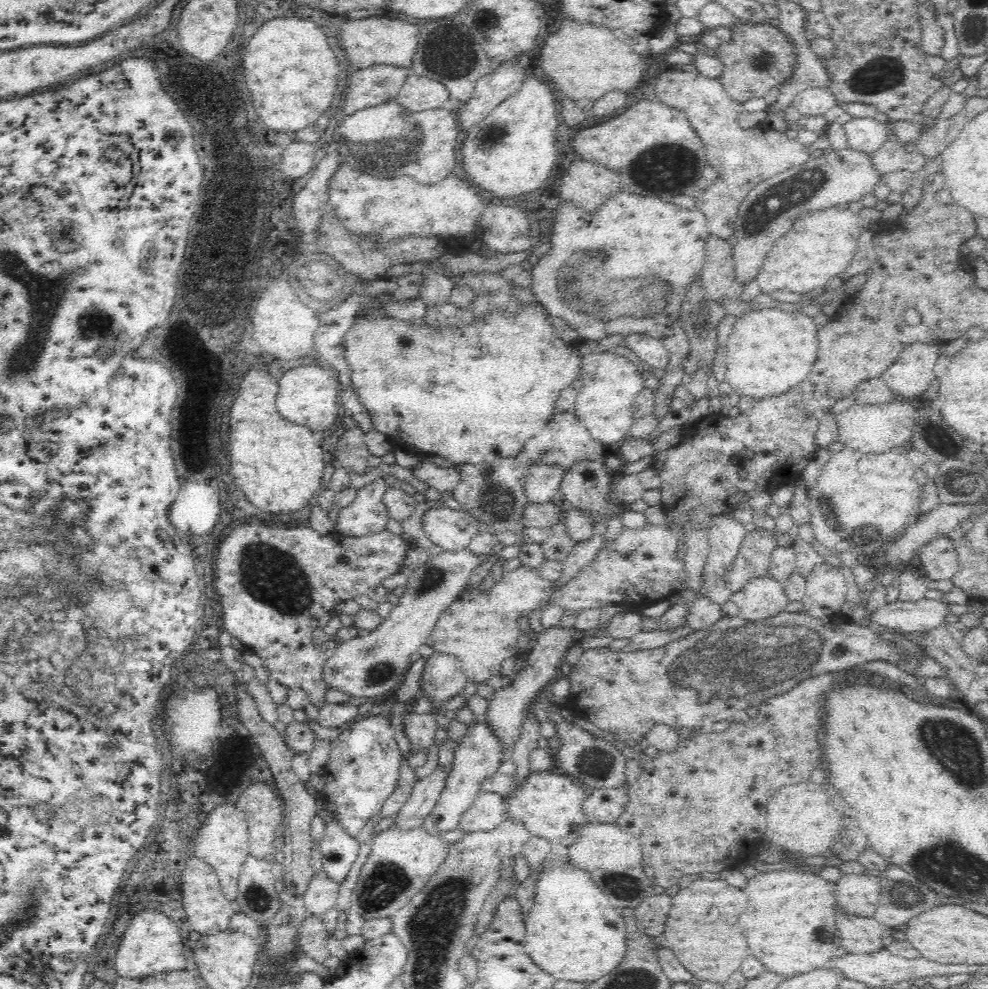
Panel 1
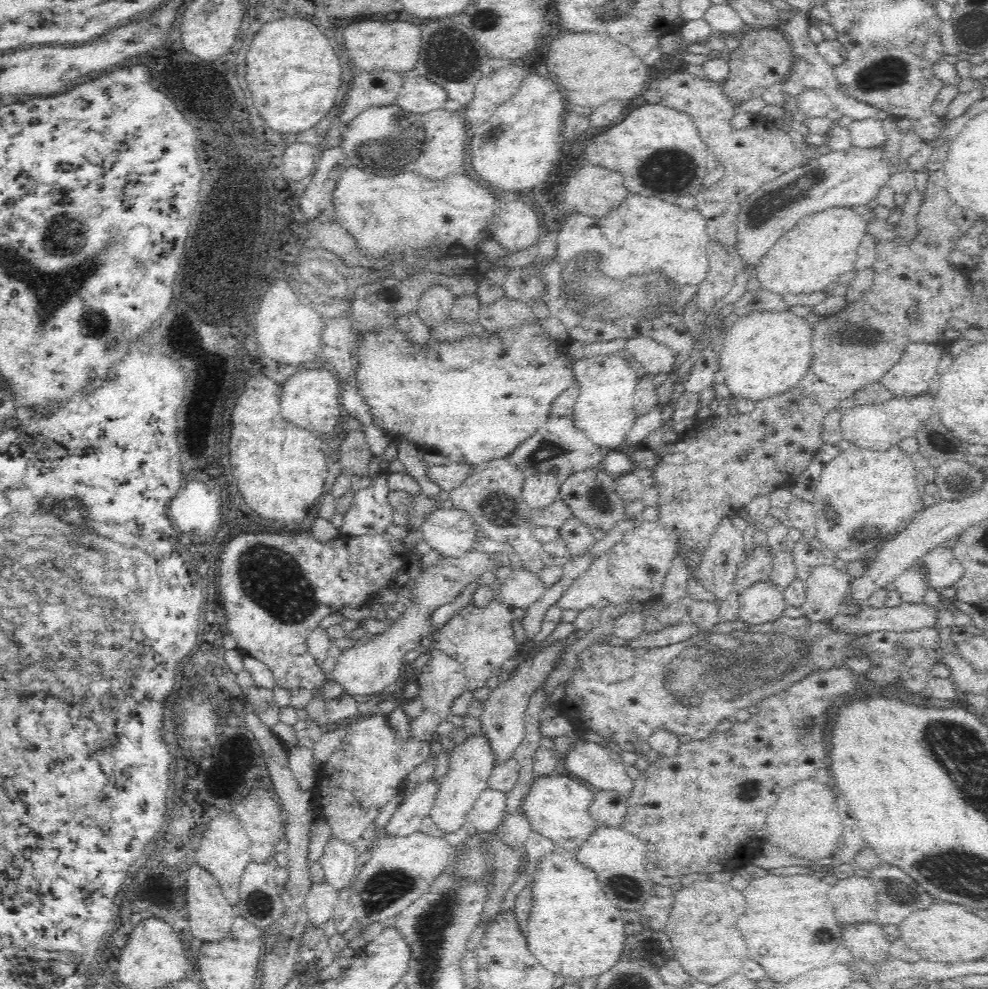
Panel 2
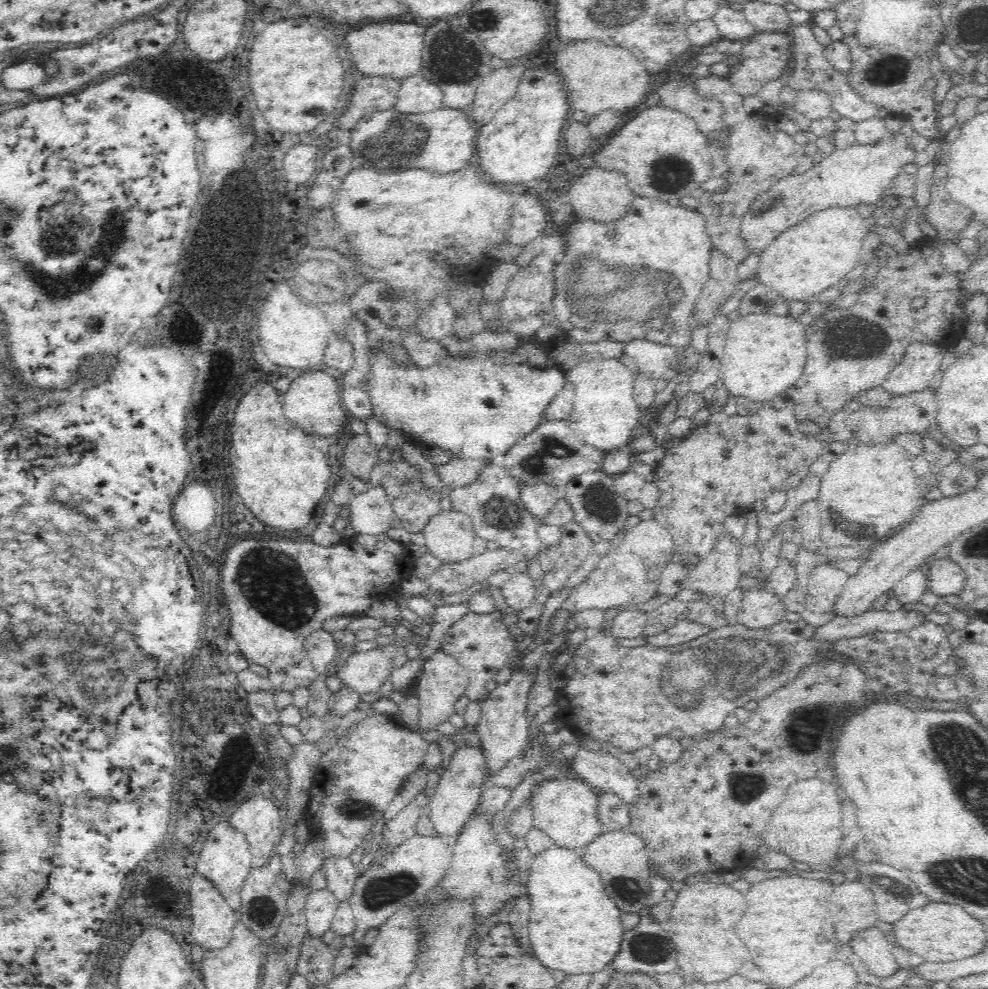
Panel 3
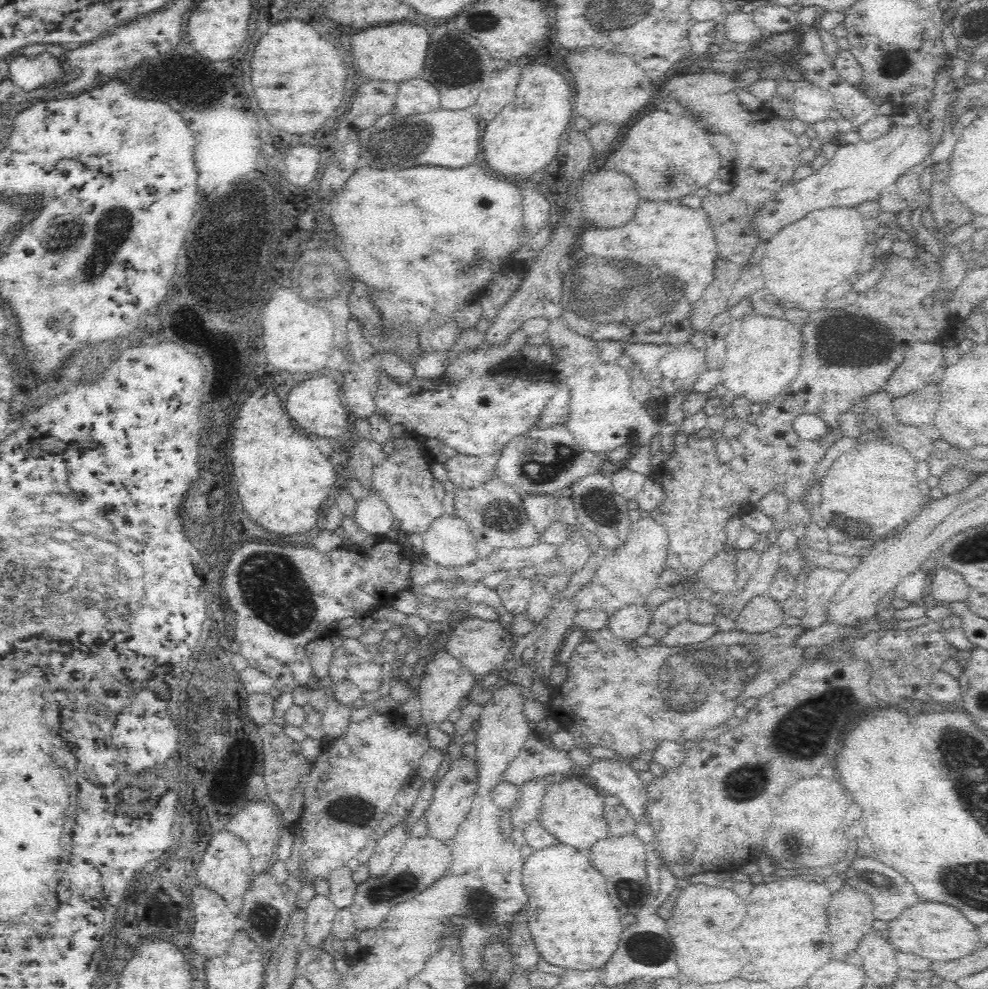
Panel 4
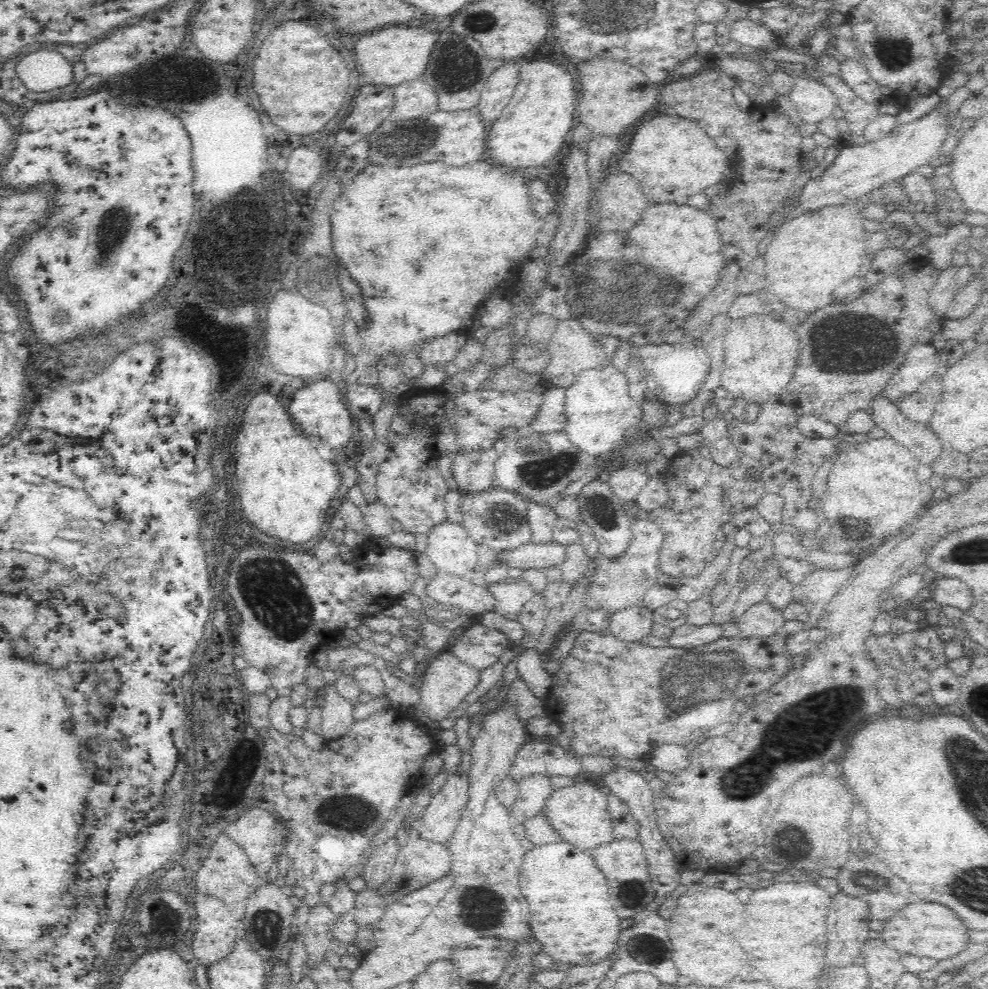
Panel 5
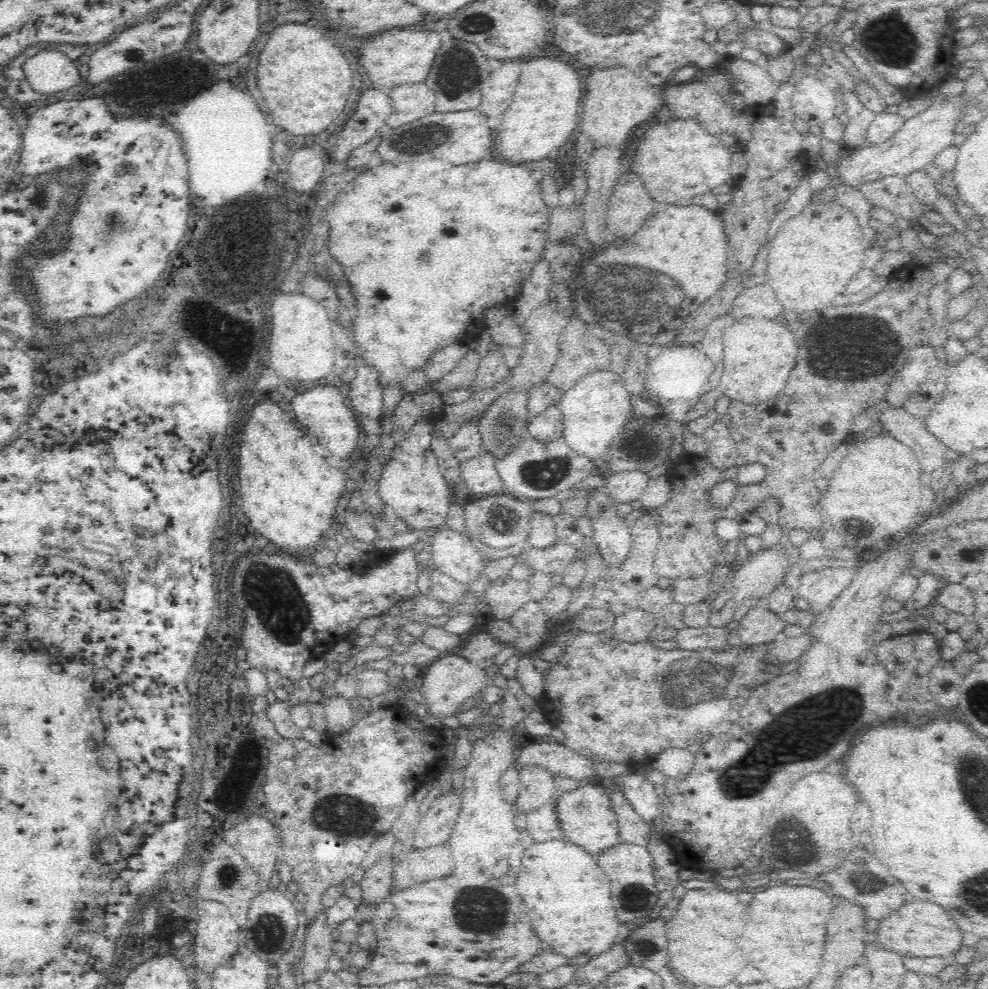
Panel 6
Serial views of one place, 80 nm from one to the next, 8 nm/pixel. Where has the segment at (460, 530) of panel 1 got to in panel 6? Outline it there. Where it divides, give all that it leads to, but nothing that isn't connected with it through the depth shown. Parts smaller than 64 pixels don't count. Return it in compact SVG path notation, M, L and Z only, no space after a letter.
M449 528L438 530L431 537L428 555L435 569L469 586L485 570L483 555L472 544L469 536Z

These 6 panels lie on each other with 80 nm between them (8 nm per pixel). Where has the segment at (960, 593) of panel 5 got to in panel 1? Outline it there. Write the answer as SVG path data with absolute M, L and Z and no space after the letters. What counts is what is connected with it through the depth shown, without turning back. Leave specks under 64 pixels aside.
M947 535L934 538L922 546L918 552L922 566L926 569L926 578L930 580L950 580L960 570L956 542Z

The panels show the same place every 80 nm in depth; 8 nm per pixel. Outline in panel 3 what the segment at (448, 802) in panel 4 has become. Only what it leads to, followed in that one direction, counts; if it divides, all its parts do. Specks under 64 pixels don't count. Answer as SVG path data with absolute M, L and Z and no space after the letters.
M466 745L455 750L449 765L441 774L441 779L435 787L429 804L428 816L440 836L451 837L452 834L456 835L463 830L478 807L483 788L487 785L487 778L487 762L481 745L479 747Z

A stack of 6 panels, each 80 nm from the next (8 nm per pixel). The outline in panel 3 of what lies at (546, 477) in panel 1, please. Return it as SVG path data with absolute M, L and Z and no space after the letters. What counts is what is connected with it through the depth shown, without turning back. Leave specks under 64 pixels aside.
M534 484L535 486L523 486L521 490L522 503L526 506L539 524L544 522L550 510L559 502L558 490L555 484Z

